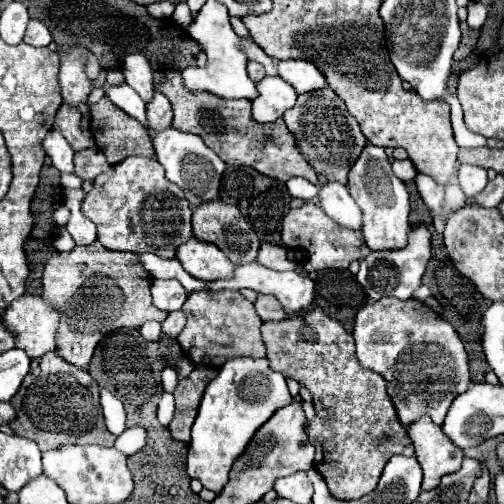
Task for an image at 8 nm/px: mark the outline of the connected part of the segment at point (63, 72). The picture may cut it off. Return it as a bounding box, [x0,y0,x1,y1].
[60,46,92,106]

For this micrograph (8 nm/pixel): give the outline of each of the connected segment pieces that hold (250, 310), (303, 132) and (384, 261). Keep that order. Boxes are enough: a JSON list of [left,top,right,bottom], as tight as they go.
[[178,290,266,368],[284,86,368,184],[356,224,432,300]]

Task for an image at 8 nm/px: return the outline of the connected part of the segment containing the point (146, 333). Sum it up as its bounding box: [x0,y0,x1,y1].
[140,322,160,340]

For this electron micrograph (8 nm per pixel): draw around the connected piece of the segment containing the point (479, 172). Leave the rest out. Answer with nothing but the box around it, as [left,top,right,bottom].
[458,164,486,194]

